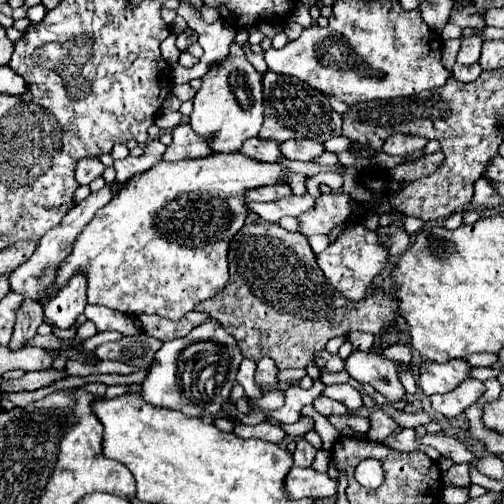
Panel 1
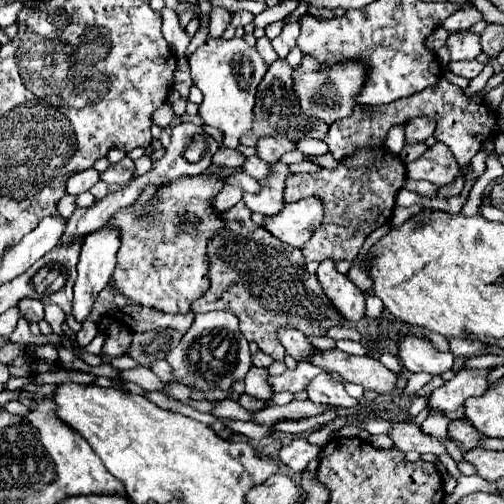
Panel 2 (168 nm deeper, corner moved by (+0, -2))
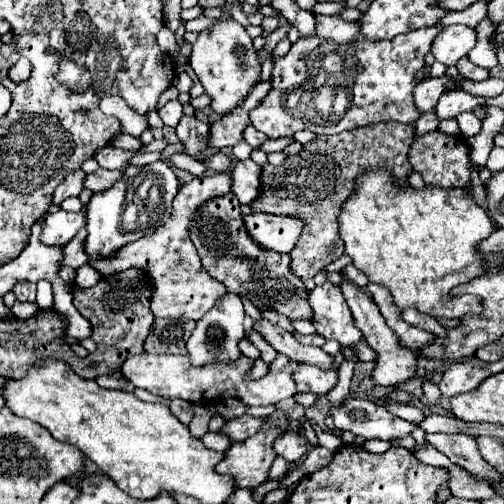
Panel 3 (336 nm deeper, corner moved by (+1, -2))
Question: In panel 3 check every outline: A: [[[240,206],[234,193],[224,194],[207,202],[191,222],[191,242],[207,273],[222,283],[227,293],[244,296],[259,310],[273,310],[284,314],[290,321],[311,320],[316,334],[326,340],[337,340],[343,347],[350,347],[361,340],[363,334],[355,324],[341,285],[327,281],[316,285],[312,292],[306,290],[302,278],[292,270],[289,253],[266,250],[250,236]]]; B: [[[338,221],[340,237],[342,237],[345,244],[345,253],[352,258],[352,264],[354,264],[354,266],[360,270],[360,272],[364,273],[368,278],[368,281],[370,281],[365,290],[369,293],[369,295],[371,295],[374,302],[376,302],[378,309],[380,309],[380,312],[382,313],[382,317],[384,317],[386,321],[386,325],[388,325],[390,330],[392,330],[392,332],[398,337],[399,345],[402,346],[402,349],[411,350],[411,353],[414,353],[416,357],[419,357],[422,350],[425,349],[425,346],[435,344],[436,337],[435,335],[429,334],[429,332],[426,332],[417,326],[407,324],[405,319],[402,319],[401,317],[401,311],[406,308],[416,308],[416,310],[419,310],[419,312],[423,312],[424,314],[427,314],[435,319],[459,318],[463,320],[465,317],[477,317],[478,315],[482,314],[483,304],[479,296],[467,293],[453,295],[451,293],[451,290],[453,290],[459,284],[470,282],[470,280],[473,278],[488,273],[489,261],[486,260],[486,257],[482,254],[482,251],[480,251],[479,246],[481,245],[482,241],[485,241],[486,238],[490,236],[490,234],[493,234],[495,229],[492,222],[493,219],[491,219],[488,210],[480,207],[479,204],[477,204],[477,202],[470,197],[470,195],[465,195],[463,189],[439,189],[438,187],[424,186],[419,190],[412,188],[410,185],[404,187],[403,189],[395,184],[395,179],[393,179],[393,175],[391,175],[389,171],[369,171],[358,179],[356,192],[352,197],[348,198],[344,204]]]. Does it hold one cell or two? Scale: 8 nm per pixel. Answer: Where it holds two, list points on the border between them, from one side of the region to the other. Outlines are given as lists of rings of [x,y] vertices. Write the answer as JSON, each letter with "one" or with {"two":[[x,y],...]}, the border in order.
{"A":{"two":[[309,292],[308,303],[312,311],[311,319]]},"B":{"two":[[370,283],[380,285],[390,295],[390,300],[400,311]]}}

